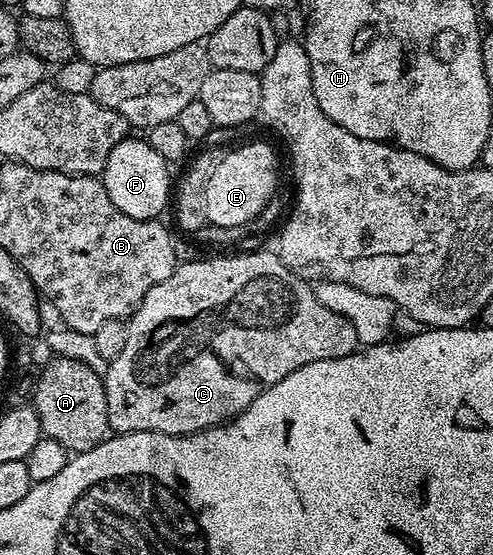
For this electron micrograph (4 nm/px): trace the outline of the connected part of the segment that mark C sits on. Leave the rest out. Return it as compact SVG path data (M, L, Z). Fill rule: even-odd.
M259 250L256 254L235 254L232 258L203 258L200 262L180 261L169 280L161 280L149 292L145 292L145 300L135 309L127 322L128 338L121 356L106 363L102 375L105 396L109 404L109 427L115 434L132 434L133 432L157 432L158 434L196 434L199 430L207 430L210 426L221 426L239 417L239 413L261 392L273 388L277 380L285 380L289 372L297 372L297 368L305 368L305 364L313 364L313 360L337 360L341 356L349 356L360 349L357 332L353 324L345 320L345 316L337 316L337 312L325 308L321 300L317 300L312 283L299 278L284 264L278 253Z

